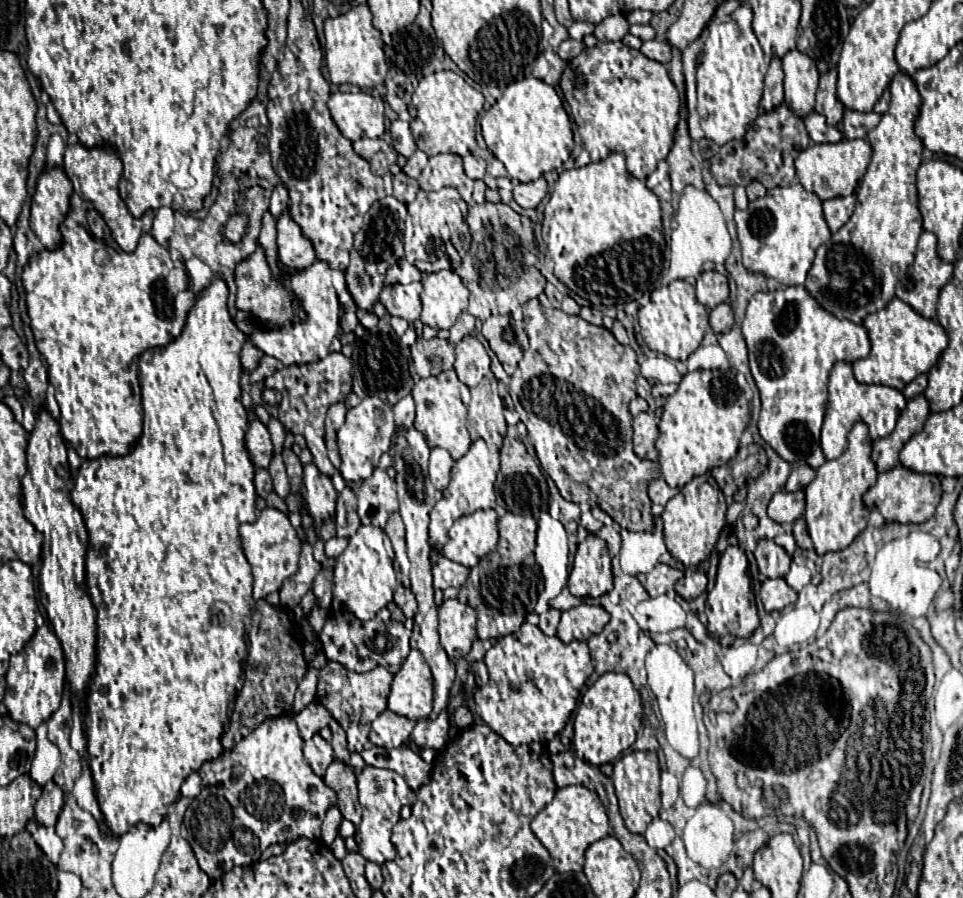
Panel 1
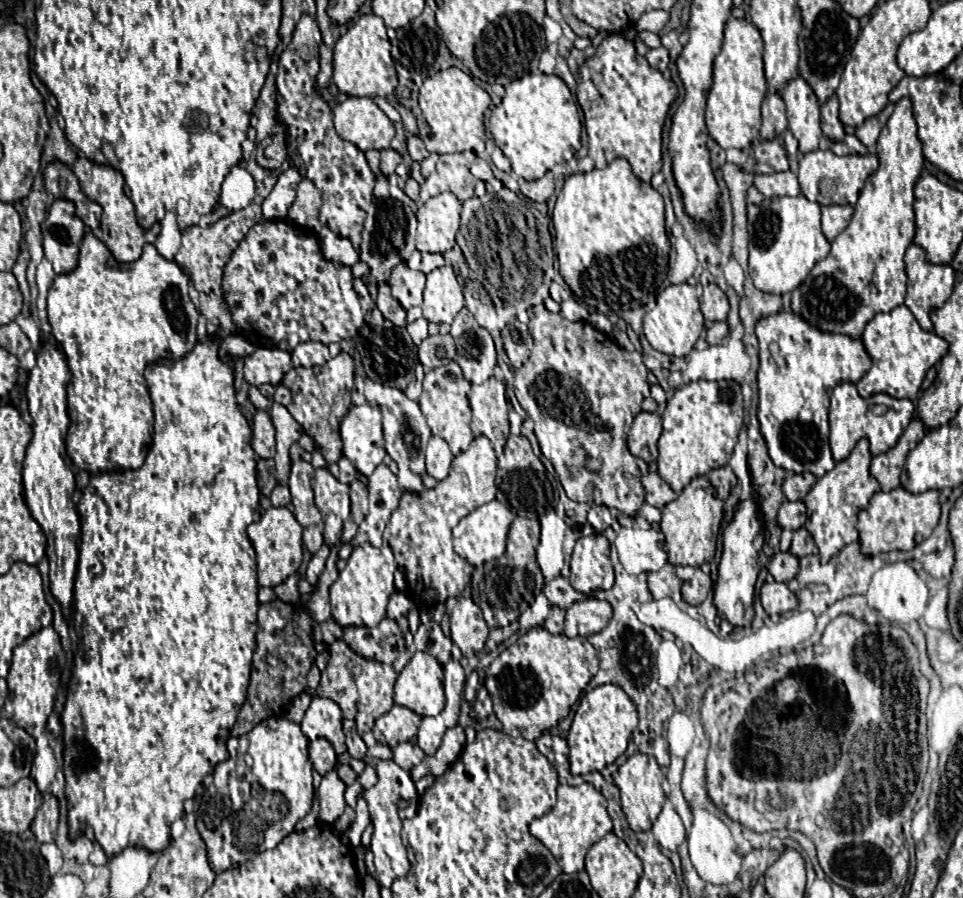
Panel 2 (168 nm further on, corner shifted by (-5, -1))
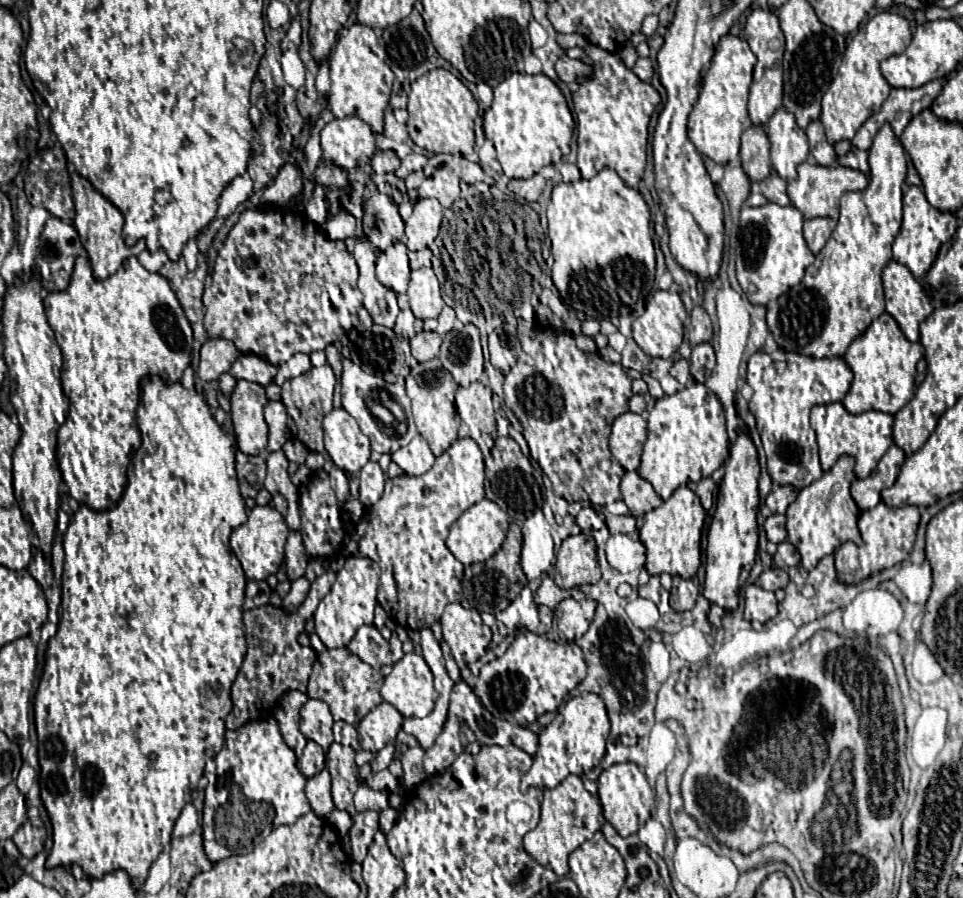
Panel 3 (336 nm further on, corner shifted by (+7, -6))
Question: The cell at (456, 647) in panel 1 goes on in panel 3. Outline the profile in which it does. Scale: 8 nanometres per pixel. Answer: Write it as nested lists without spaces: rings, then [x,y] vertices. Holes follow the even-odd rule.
[[[448,604],[440,624],[444,640],[460,666],[472,664],[484,656],[492,640],[492,630],[484,624],[477,610],[466,610],[460,604]]]

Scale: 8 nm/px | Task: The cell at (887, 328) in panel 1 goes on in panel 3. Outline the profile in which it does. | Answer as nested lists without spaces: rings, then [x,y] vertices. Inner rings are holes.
[[[882,314],[870,324],[870,328],[852,342],[844,360],[852,370],[852,386],[844,398],[844,408],[850,414],[862,414],[868,410],[878,410],[886,414],[896,414],[914,396],[916,364],[924,356],[924,348],[918,342],[908,342],[890,314]]]

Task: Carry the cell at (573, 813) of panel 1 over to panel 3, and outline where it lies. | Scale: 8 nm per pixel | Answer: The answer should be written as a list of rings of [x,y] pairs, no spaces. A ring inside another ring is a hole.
[[[568,774],[556,788],[544,790],[542,802],[542,818],[538,826],[524,836],[524,850],[544,868],[552,868],[558,876],[568,874],[568,856],[576,850],[582,842],[594,836],[596,830],[602,826],[602,806],[598,796],[590,794],[582,778],[576,774]]]

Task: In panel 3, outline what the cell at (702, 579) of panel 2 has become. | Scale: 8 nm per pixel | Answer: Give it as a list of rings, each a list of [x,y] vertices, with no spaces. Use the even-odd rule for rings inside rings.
[[[680,576],[672,578],[672,590],[670,590],[670,606],[674,610],[692,610],[694,602],[699,595],[698,585],[692,580],[682,580]]]

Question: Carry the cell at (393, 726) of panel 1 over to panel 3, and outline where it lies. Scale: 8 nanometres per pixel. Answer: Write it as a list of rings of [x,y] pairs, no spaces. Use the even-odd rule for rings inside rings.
[[[388,702],[378,704],[368,716],[358,724],[358,730],[366,730],[366,734],[374,740],[376,748],[384,748],[388,742],[396,740],[398,730],[402,728],[404,716]]]

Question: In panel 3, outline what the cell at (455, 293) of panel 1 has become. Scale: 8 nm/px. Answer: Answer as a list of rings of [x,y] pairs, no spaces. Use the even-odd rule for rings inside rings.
[[[432,268],[412,270],[408,284],[408,302],[416,318],[436,318],[444,308],[444,300],[440,296],[440,286]]]

